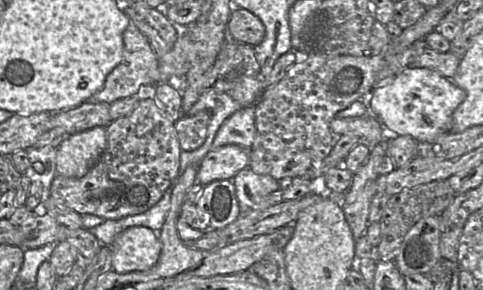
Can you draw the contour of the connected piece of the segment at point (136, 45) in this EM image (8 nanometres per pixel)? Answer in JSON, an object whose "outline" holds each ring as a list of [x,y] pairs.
{"outline":[[[130,20],[123,33],[123,57],[121,62],[109,73],[101,90],[95,93],[87,102],[109,103],[136,94],[142,86],[155,87],[159,82],[159,58],[156,56],[147,37],[141,33]]]}

